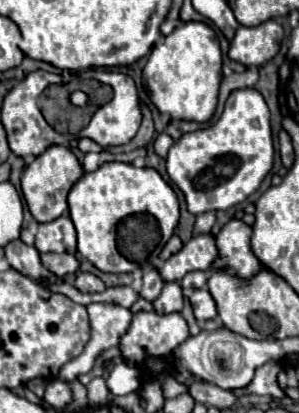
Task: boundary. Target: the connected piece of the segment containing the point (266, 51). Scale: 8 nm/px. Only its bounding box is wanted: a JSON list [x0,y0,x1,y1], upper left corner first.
[229,19,283,67]

